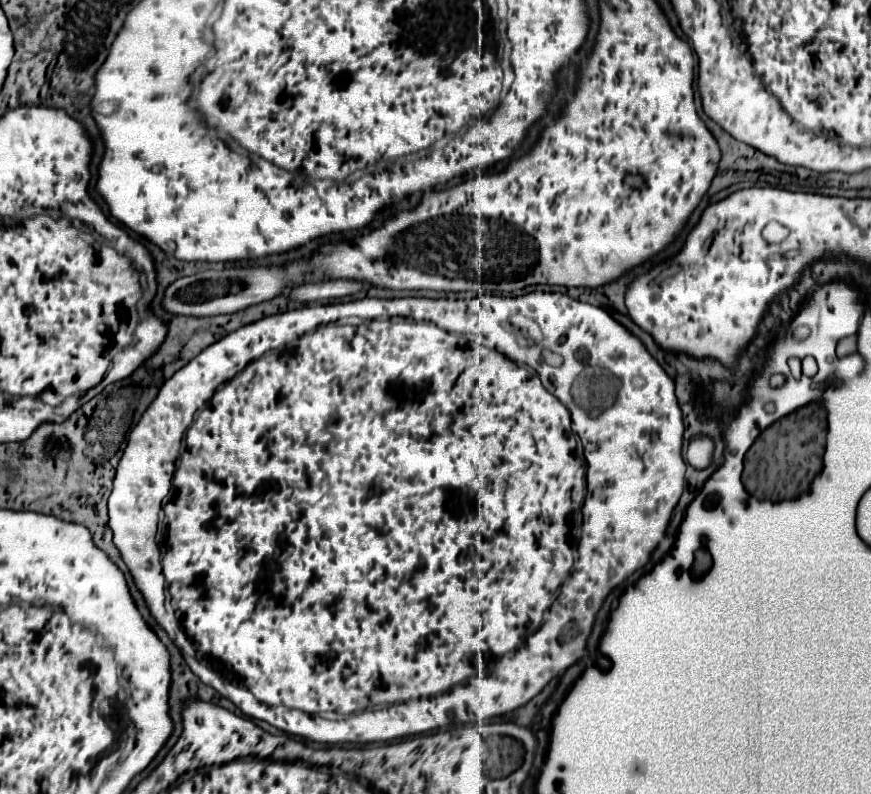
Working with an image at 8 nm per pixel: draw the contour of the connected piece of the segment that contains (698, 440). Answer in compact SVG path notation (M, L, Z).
M693 436L689 440L689 448L687 448L687 454L685 454L685 460L697 468L697 470L703 470L711 464L713 460L713 450L715 450L715 444L709 436Z

